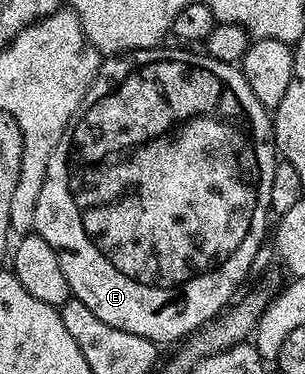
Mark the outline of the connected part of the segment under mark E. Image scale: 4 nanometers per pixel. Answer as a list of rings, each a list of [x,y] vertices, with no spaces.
[[[157,45],[145,47],[143,51],[129,51],[114,55],[101,62],[100,71],[96,74],[91,89],[88,90],[82,105],[76,111],[76,118],[68,126],[66,133],[62,133],[62,141],[58,141],[58,149],[54,149],[54,157],[50,157],[50,169],[46,169],[46,181],[42,181],[42,194],[38,196],[38,209],[34,209],[35,234],[42,236],[58,253],[58,261],[62,261],[62,273],[66,273],[66,281],[70,281],[70,289],[74,298],[82,301],[82,305],[86,305],[86,309],[90,309],[90,313],[94,313],[94,317],[98,317],[98,321],[106,321],[106,325],[110,325],[114,329],[126,329],[126,333],[138,333],[138,337],[146,337],[151,343],[157,345],[176,342],[179,344],[185,337],[201,330],[205,324],[213,322],[237,298],[236,290],[246,283],[250,265],[254,261],[254,257],[261,254],[263,247],[260,246],[266,243],[266,236],[270,231],[270,184],[278,162],[276,141],[273,139],[273,120],[270,118],[269,108],[260,104],[258,97],[254,97],[254,89],[250,89],[243,70],[231,63],[212,59],[207,53],[195,55],[192,52],[195,50],[180,50],[184,51],[171,51],[168,45]]]

